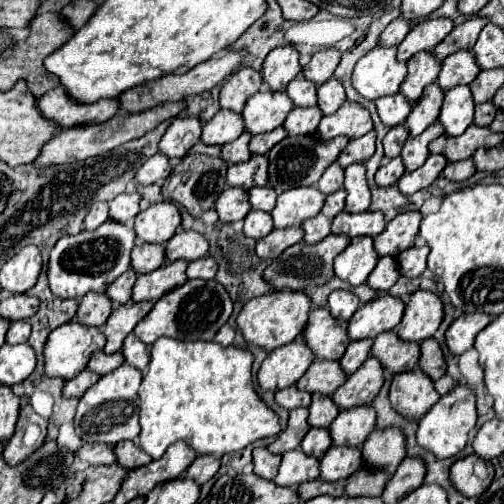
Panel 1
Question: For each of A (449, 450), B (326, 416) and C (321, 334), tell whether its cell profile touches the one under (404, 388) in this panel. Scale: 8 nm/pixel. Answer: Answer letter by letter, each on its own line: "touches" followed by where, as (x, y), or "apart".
A: touches (429, 409)
B: apart
C: apart

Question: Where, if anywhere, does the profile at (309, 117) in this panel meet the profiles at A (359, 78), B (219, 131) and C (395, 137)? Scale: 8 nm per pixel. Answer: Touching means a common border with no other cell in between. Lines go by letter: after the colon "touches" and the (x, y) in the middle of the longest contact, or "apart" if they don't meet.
A: apart
B: apart
C: apart

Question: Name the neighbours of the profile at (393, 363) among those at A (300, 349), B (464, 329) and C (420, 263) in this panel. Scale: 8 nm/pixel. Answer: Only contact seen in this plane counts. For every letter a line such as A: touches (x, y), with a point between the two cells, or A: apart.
A: apart
B: apart
C: apart

